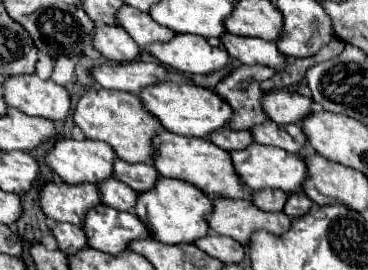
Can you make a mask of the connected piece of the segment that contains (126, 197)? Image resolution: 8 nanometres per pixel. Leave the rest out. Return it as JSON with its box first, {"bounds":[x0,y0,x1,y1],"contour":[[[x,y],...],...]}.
{"bounds":[98,178,138,212],"contour":[[[112,178],[106,182],[98,184],[98,190],[102,194],[102,202],[106,206],[124,210],[124,212],[134,212],[134,206],[138,202],[138,192],[132,190],[128,184],[122,184],[120,180]]]}

